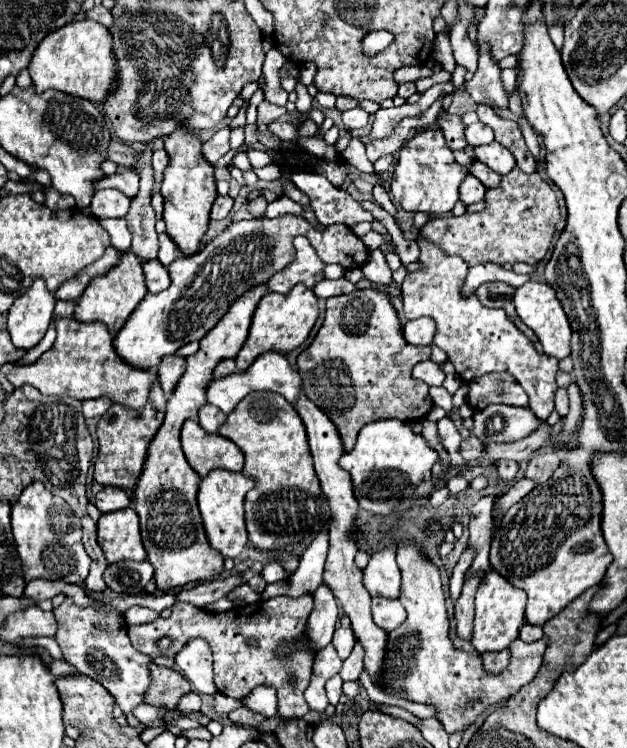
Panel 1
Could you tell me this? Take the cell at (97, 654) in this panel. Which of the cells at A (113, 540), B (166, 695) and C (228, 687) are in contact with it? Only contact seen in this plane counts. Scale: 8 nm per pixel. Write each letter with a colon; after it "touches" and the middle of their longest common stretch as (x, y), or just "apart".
A: apart
B: touches (150, 681)
C: touches (135, 647)

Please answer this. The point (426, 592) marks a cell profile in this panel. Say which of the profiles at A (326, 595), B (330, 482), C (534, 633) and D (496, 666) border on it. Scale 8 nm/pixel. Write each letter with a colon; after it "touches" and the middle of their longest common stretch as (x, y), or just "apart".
A: apart
B: touches (383, 658)
C: touches (528, 641)
D: touches (501, 670)

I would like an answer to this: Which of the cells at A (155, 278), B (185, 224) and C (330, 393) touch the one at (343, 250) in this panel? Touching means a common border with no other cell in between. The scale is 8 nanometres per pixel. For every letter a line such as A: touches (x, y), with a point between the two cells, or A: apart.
A: touches (166, 287)
B: touches (193, 254)
C: apart

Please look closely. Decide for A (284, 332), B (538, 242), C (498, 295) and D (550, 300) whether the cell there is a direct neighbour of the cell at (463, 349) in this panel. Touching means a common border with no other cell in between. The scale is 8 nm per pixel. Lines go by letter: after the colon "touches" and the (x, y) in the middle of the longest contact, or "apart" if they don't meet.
A: apart
B: touches (444, 250)
C: touches (484, 305)
D: touches (551, 356)

